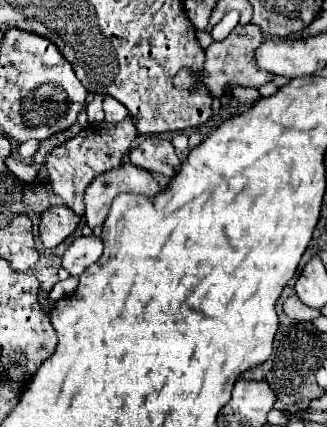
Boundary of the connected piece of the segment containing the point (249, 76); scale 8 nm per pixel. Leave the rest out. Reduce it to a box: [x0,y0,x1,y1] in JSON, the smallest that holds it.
[174,23,272,97]

